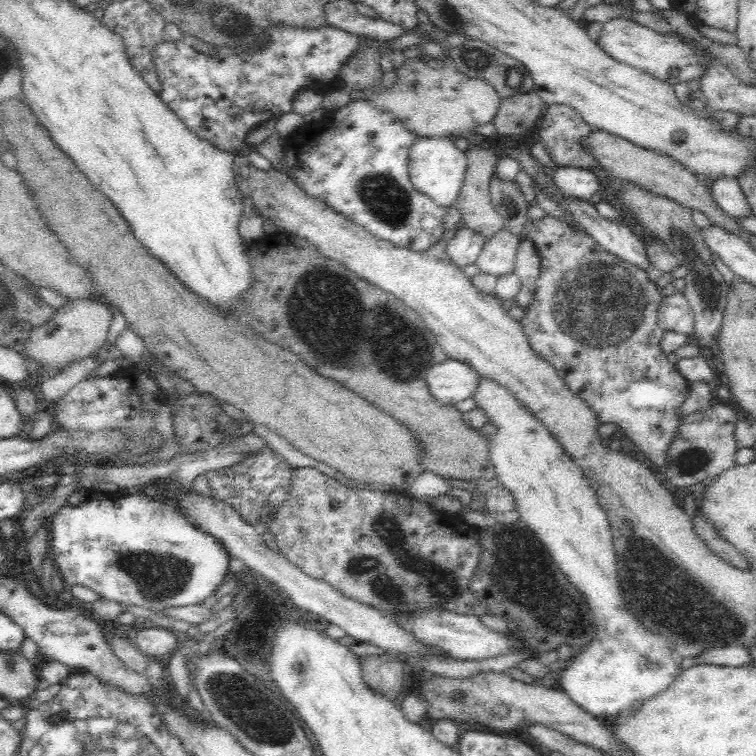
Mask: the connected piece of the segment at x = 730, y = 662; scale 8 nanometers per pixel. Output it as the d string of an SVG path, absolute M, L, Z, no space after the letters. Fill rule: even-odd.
M730 644L728 646L720 646L720 648L704 650L696 658L684 658L680 666L686 668L686 666L692 666L692 664L715 664L735 667L746 664L752 665L752 657L747 648L738 644Z

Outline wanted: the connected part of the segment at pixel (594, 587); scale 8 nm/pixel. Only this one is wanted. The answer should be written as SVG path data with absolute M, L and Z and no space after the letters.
M480 376L475 391L471 396L475 406L481 408L487 416L488 423L495 431L490 436L490 460L495 468L496 478L514 496L515 504L520 513L520 520L543 544L553 562L572 582L576 590L588 600L592 623L596 626L596 636L588 648L584 648L574 660L563 670L558 686L572 702L583 708L588 714L600 718L612 718L636 702L646 700L670 686L670 682L678 676L680 668L670 658L672 644L664 638L650 634L646 627L627 609L627 601L621 596L618 563L614 548L614 537L606 513L598 503L594 489L588 483L583 470L574 463L566 449L558 442L536 415L529 411L513 394L488 377Z

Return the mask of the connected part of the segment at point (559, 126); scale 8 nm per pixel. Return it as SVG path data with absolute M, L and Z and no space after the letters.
M567 104L548 105L546 114L542 116L542 128L538 134L543 148L558 167L584 168L600 173L598 161L592 159L592 156L584 151L583 146L583 140L591 134L591 128L574 107Z

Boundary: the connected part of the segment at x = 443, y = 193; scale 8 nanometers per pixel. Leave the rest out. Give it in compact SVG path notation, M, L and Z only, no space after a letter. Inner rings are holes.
M420 137L412 145L409 153L408 174L414 188L418 192L429 196L436 204L442 207L449 207L455 204L464 180L466 168L468 168L468 159L466 159L465 152L461 152L454 144L452 138L449 137Z

